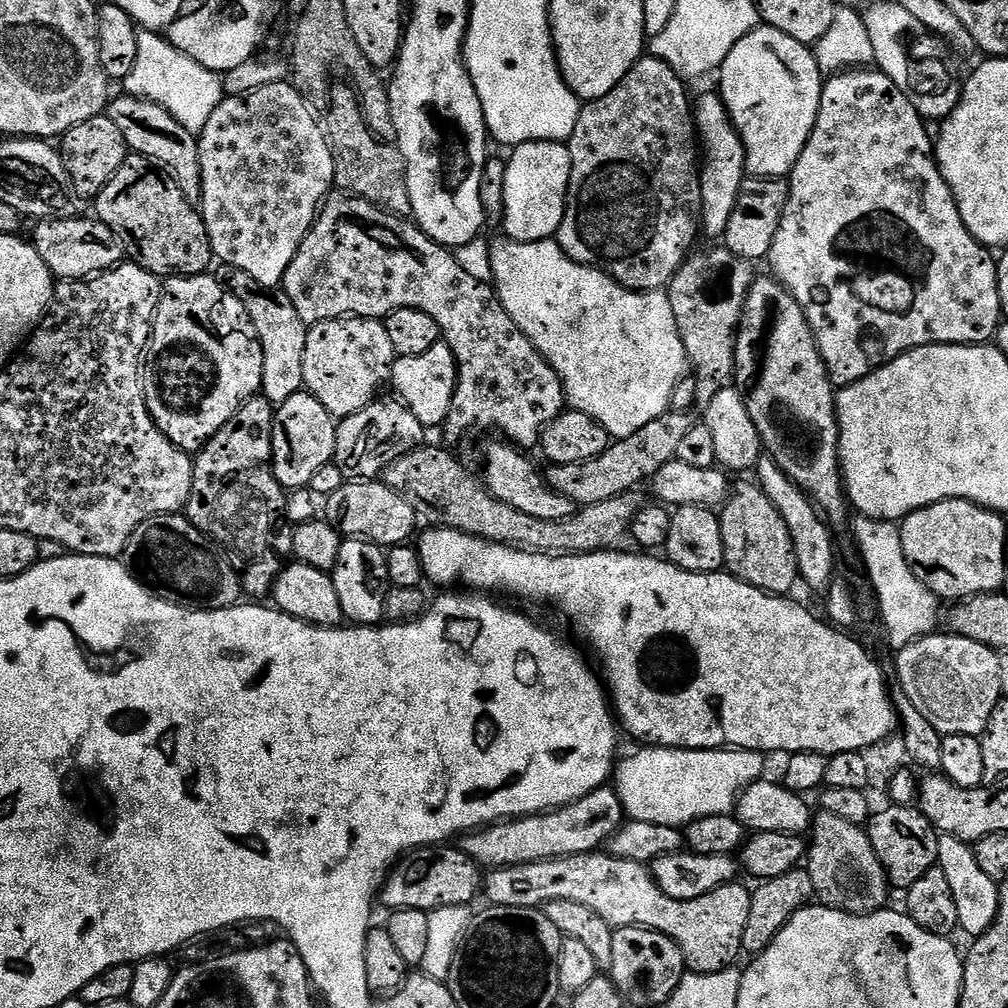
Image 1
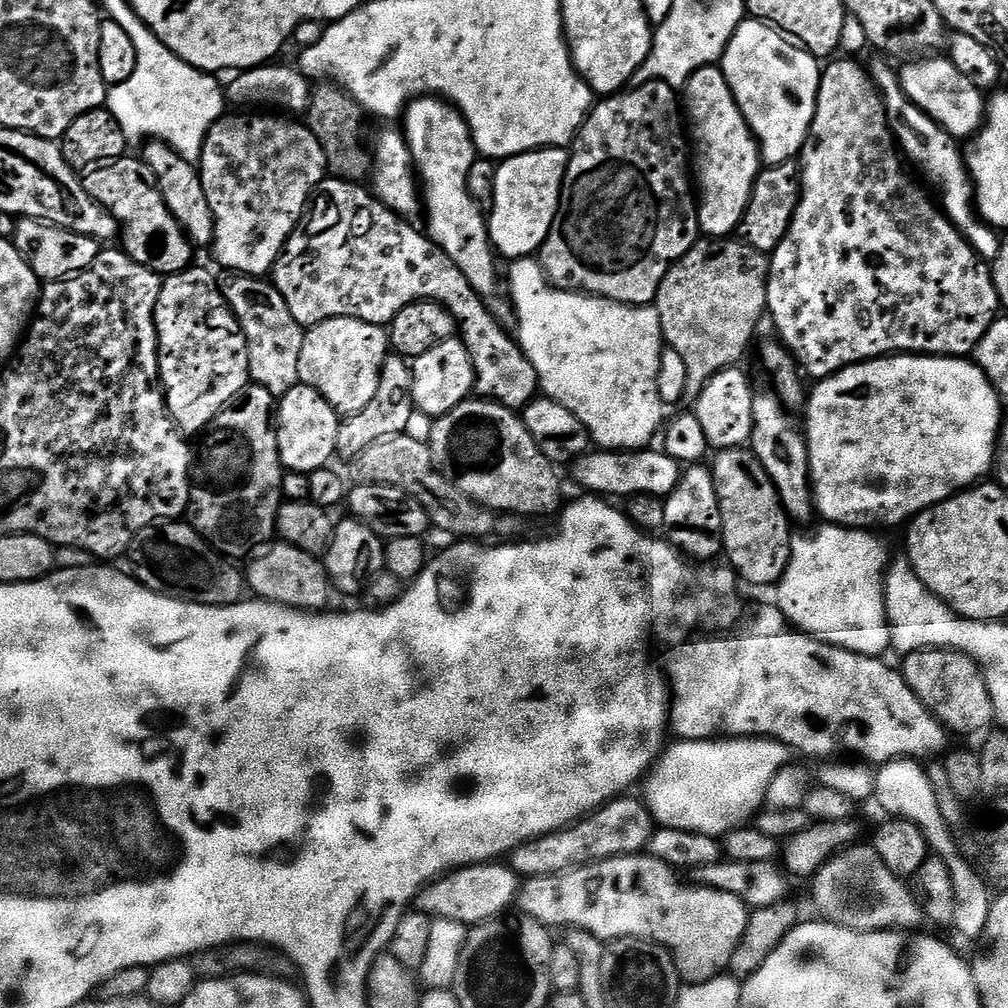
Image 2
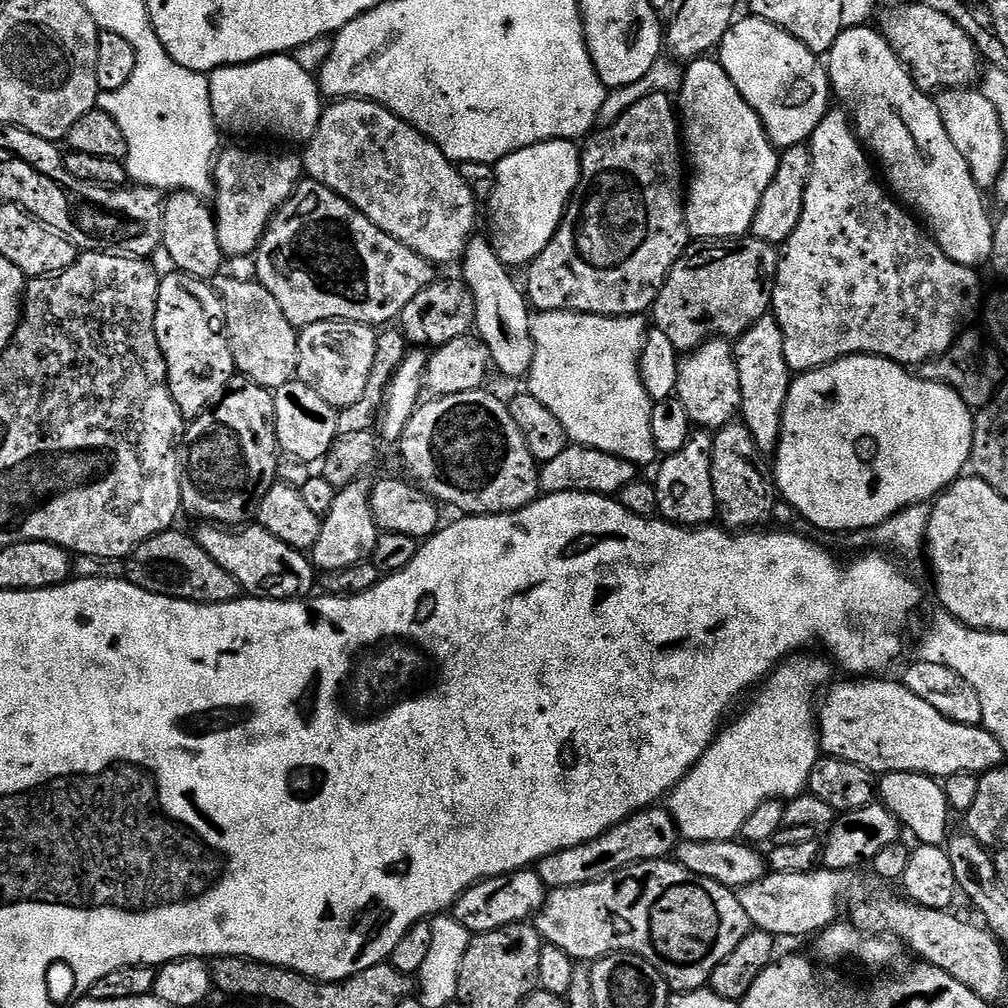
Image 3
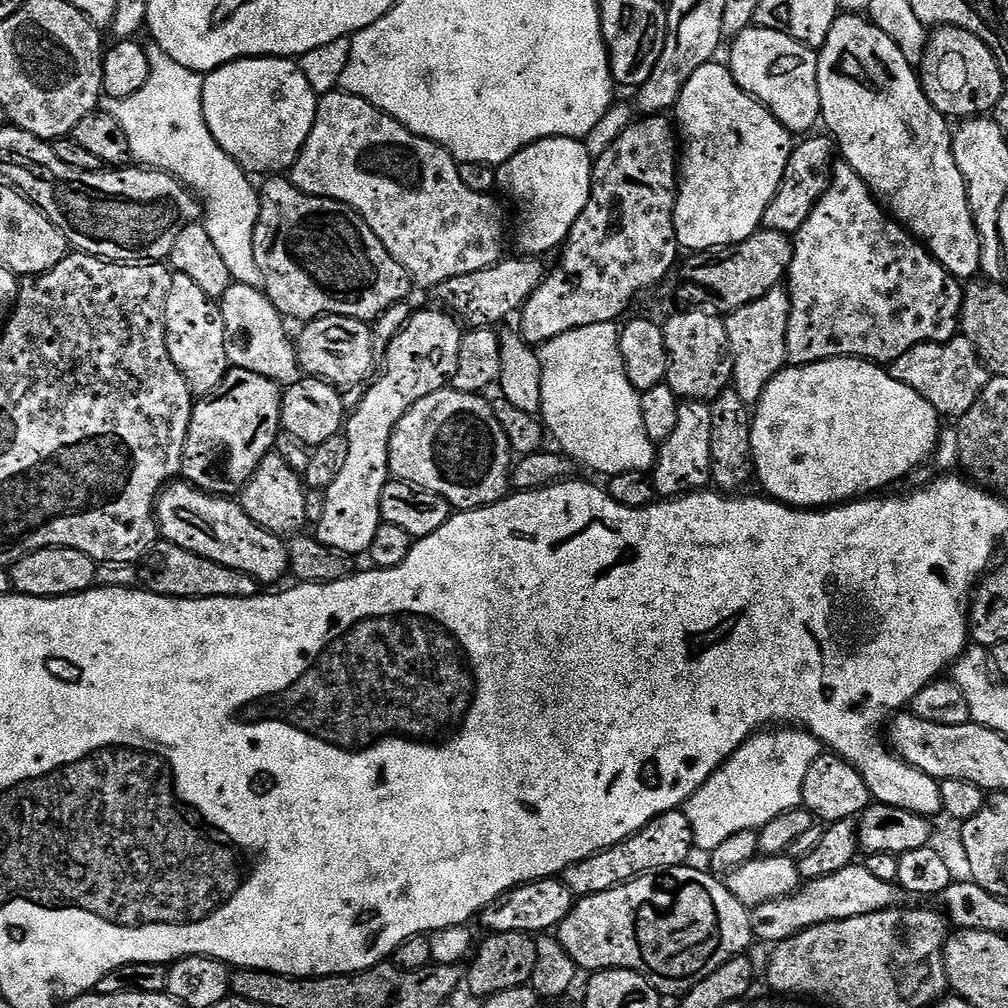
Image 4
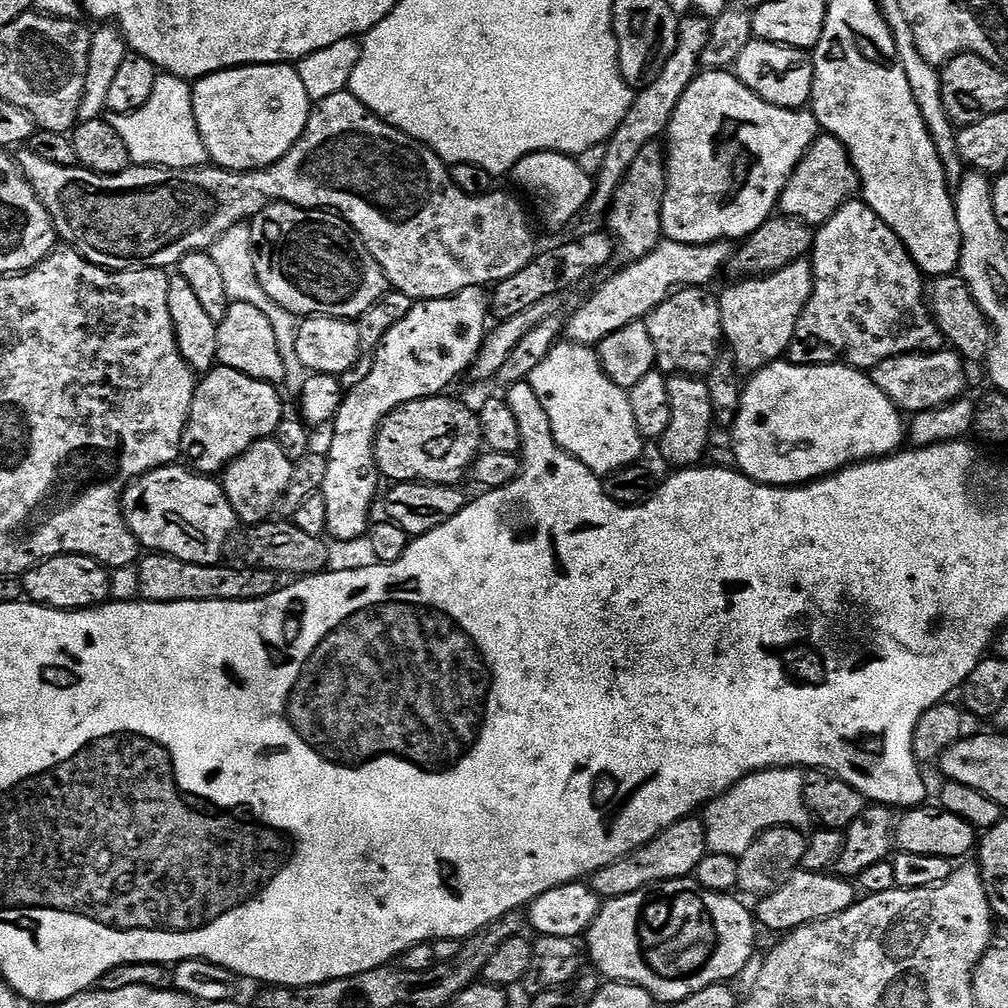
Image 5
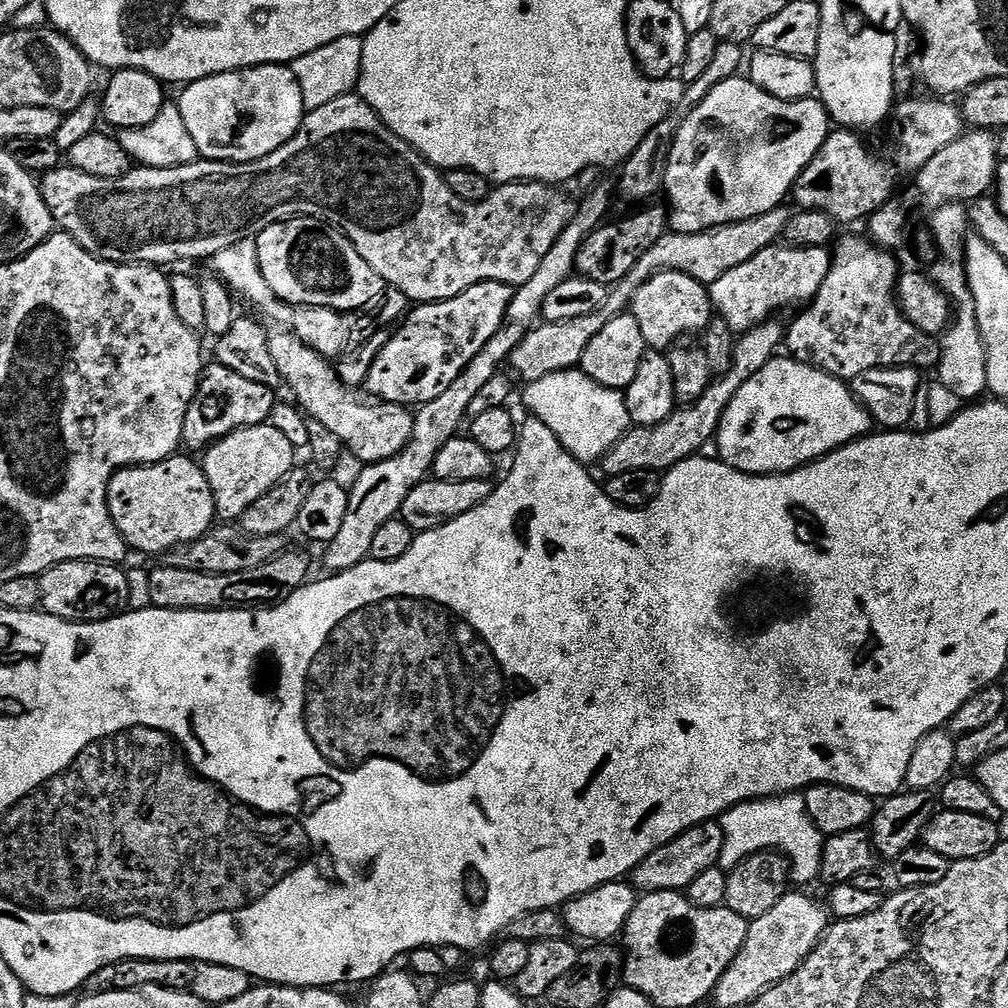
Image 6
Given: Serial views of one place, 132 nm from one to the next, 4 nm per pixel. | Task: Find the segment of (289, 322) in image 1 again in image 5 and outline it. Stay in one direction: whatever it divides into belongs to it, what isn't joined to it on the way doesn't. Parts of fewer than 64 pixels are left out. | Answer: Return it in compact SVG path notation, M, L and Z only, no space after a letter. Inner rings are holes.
M246 302L229 303L226 314L219 320L216 329L218 330L216 359L223 367L238 370L250 378L261 380L267 384L283 385L286 366L282 362L282 354L278 354L278 338L274 338L274 326L270 326L270 318L266 318L266 314L262 314L262 310L257 310Z

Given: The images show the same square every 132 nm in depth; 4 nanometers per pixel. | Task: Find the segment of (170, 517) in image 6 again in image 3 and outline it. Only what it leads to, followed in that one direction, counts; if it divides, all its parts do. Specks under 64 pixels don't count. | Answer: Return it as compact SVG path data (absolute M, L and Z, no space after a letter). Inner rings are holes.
M204 522L199 525L200 529L194 532L198 546L232 575L240 583L241 589L249 597L258 600L298 600L313 595L312 587L315 589L318 584L318 572L311 559L305 553L298 551L294 546L282 542L282 538L274 538L270 530L259 526L244 526L239 530L225 530L221 525L211 522Z

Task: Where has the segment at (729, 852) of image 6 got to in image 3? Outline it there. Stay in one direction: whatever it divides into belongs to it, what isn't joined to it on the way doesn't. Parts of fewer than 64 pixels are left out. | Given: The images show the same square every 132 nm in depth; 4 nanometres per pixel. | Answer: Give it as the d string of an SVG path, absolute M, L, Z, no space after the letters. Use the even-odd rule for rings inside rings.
M812 656L806 657L805 660L796 660L796 659L800 659L800 658L785 659L783 663L781 663L779 667L777 667L775 671L773 671L767 683L765 683L763 687L759 689L759 692L760 691L761 692L760 692L760 697L758 697L756 700L756 705L754 705L753 708L750 709L749 712L746 713L745 716L742 717L741 720L737 722L737 724L732 724L729 726L729 728L727 725L727 727L725 727L723 731L721 731L719 735L717 735L716 739L713 740L711 744L709 744L708 749L706 749L702 754L702 758L700 759L700 761L697 762L696 765L694 765L692 769L690 769L688 773L686 773L685 776L682 777L679 784L677 784L676 787L672 789L670 795L667 797L666 807L668 811L672 813L674 822L676 823L677 828L679 828L681 837L683 837L683 839L686 839L686 840L734 840L734 839L737 839L737 837L739 837L741 833L743 833L744 823L746 822L746 818L750 818L750 814L754 814L754 810L758 810L758 806L760 804L765 804L767 800L780 800L781 798L791 798L793 796L798 796L798 795L801 795L801 793L803 793L805 789L807 789L808 779L810 778L810 774L814 770L814 766L816 765L817 760L819 760L822 755L822 745L820 743L820 738L818 735L818 716L817 716L817 713L814 711L814 704L812 708L812 695L815 694L816 687L818 687L819 684L822 683L824 680L824 664L820 660L815 660L815 658Z

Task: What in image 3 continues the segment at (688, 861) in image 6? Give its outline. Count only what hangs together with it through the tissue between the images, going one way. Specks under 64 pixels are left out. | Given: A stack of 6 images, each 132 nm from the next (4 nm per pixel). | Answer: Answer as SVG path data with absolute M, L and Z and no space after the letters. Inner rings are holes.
M649 806L643 808L641 812L634 813L633 816L627 816L623 822L614 825L590 842L563 848L554 854L546 854L546 858L536 861L534 870L548 890L586 886L618 870L629 868L631 864L671 857L680 839L680 830L667 807Z

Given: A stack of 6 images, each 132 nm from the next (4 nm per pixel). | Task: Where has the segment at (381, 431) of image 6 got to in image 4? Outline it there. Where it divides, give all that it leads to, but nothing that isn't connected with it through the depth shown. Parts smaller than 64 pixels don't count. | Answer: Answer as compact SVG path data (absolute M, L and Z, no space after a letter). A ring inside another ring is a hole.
M445 386L434 394L430 394L418 402L414 402L414 406L410 411L396 423L396 429L390 438L390 446L388 447L389 473L397 480L412 484L416 488L425 488L428 492L433 492L442 498L446 498L446 502L452 505L453 509L462 512L473 512L476 508L489 508L491 504L497 504L500 500L503 500L510 492L514 453L510 442L506 438L506 432L502 430L502 426L498 426L498 418L494 414L491 403L487 399L484 401L484 399L483 395L474 392L460 392L457 388Z

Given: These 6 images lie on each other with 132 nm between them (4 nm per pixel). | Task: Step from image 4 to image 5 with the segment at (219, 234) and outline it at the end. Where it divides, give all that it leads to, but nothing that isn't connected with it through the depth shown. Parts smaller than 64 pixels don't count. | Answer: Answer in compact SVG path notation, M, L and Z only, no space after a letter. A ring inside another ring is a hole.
M157 75L150 102L133 112L113 115L111 121L122 142L126 142L126 150L130 150L133 165L202 168L209 163L208 151L202 142L202 134L198 134L198 122L194 118L192 84L181 76ZM247 223L234 226L222 234L211 246L211 254L214 263L222 269L222 279L226 282L226 294L231 303L246 302L254 306L257 310L262 310L266 318L270 318L270 326L274 326L274 338L278 338L278 354L282 354L282 362L286 366L283 387L292 391L292 396L298 398L306 386L309 378L309 370L302 366L301 359L298 358L296 349L296 330L298 318L292 312L288 312L266 290L262 290L262 282L258 282L258 270L254 270L254 254L252 253L252 230Z

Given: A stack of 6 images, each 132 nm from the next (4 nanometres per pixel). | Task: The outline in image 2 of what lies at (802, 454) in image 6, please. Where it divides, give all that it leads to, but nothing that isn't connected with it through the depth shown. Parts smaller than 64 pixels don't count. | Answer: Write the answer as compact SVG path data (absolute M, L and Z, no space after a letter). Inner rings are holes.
M893 354L891 356L882 356L879 360L863 360L861 364L851 364L849 368L844 368L840 372L827 376L825 380L819 381L815 385L816 389L809 391L806 396L806 407L803 409L802 415L802 431L808 442L808 474L812 477L812 498L814 508L817 513L824 515L823 519L830 524L843 524L846 528L863 528L865 530L875 529L875 524L900 524L911 521L912 517L917 516L919 512L925 512L927 508L932 508L936 504L941 504L944 500L949 500L951 496L961 490L967 490L977 482L983 481L984 476L993 471L994 461L996 458L997 441L1000 439L1000 428L1002 412L1000 412L1000 403L1002 403L1001 395L996 391L995 386L988 380L979 365L968 358L959 356L930 356L927 354Z

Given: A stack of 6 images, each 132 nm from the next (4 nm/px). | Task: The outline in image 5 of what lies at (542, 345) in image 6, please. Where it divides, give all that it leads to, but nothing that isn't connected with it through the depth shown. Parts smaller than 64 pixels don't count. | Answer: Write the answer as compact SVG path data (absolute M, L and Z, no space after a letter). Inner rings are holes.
M661 239L660 244L650 254L640 260L625 263L621 272L616 272L572 317L566 320L566 336L573 344L598 346L614 330L647 321L648 315L672 293L681 288L703 288L711 285L711 280L728 267L734 251L731 240L716 240L712 244L683 244Z

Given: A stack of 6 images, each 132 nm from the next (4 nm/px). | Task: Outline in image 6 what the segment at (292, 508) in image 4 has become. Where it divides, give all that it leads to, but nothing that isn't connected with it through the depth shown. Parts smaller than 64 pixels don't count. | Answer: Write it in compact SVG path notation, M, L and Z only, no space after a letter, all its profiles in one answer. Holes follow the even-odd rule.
M267 422L234 430L205 448L202 467L206 482L210 482L210 490L214 494L217 517L224 522L239 521L240 516L246 514L258 498L262 498L262 494L286 479L297 463L296 456L297 449L292 448L287 438Z

